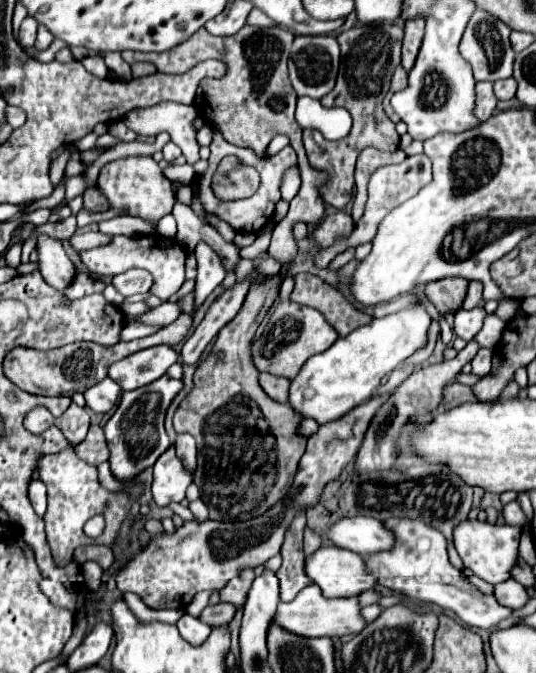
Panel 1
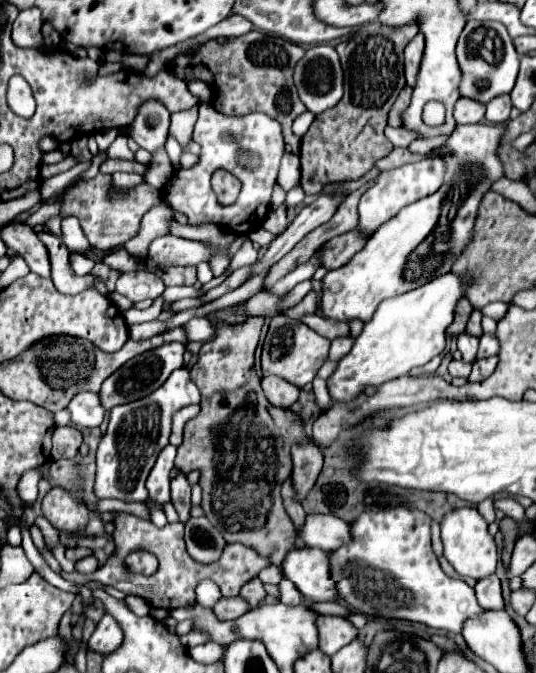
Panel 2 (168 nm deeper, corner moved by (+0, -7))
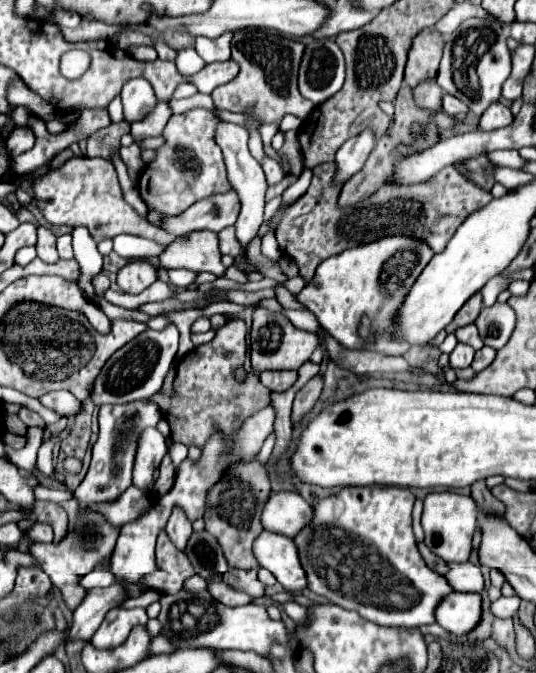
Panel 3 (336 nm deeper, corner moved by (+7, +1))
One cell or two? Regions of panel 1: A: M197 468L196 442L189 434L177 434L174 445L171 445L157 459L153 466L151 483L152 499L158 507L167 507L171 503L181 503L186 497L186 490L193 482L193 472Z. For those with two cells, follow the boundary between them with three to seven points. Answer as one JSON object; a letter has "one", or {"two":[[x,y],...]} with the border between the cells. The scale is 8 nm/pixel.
{"A":{"two":[[174,445],[176,456],[192,472]]}}

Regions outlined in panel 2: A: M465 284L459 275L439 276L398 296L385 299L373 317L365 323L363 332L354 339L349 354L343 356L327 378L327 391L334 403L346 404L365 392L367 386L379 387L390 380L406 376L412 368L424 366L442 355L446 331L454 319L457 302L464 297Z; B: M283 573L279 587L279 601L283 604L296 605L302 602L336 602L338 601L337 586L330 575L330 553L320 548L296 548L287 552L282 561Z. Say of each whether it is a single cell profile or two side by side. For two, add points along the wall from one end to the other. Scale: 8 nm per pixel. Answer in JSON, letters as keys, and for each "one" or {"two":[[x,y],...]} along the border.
{"A":"one","B":{"two":[[283,574],[302,595],[304,601]]}}

